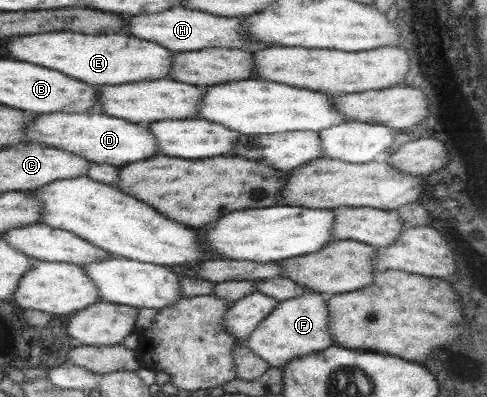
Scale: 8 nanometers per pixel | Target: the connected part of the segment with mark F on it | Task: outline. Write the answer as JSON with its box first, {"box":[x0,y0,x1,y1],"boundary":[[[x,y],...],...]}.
{"box":[244,291,334,368],"boundary":[[[309,291],[299,294],[297,297],[280,301],[266,319],[251,332],[244,344],[257,357],[274,368],[285,366],[294,357],[322,352],[323,349],[334,344],[334,338],[327,330],[330,313],[327,309],[326,299],[327,297],[322,294]]]}

